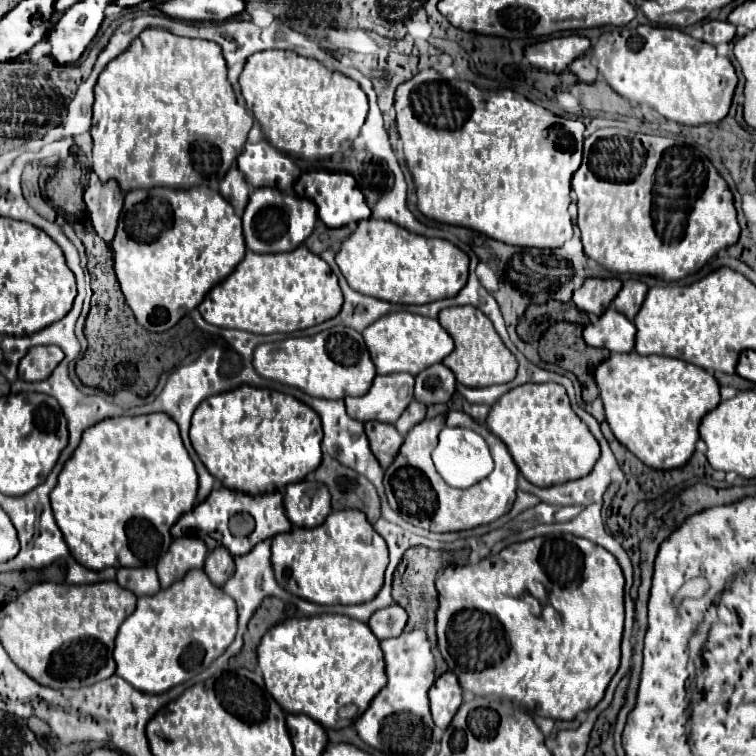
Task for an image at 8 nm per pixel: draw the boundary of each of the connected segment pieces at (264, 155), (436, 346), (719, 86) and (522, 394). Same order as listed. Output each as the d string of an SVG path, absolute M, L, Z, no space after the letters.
M266 140L256 144L248 142L238 158L238 168L250 186L278 186L278 190L286 194L292 192L292 186L300 176L296 162L288 154L272 148Z
M410 312L386 314L380 320L376 320L372 326L368 326L362 332L362 336L378 374L408 372L416 376L426 366L442 362L454 348L450 334L440 326L438 320L420 316L420 314L410 314Z
M638 26L636 30L614 30L600 36L598 44L592 48L592 54L598 60L598 70L606 78L606 82L626 100L648 104L658 114L668 120L700 126L700 124L716 124L728 116L732 106L732 96L738 86L738 74L732 62L726 56L720 56L712 44L694 40L678 28L658 28L658 26Z
M524 384L506 392L492 406L486 424L508 446L522 476L540 488L588 476L600 456L596 438L570 408L560 384Z

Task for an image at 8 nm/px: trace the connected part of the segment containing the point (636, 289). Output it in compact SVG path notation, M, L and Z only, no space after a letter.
M626 280L622 290L618 292L618 296L614 298L614 306L618 312L626 314L626 318L634 320L634 316L638 314L642 302L644 302L644 296L648 292L648 286L640 280Z

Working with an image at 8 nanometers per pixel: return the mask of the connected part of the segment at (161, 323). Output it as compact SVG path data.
M190 186L128 192L112 240L112 252L120 288L136 320L150 332L166 332L176 326L182 316L192 312L216 284L232 274L244 258L246 246L240 216L236 216L230 202L208 186Z

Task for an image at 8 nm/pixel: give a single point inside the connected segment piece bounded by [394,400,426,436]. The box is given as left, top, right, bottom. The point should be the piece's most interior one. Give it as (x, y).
(416, 412)

